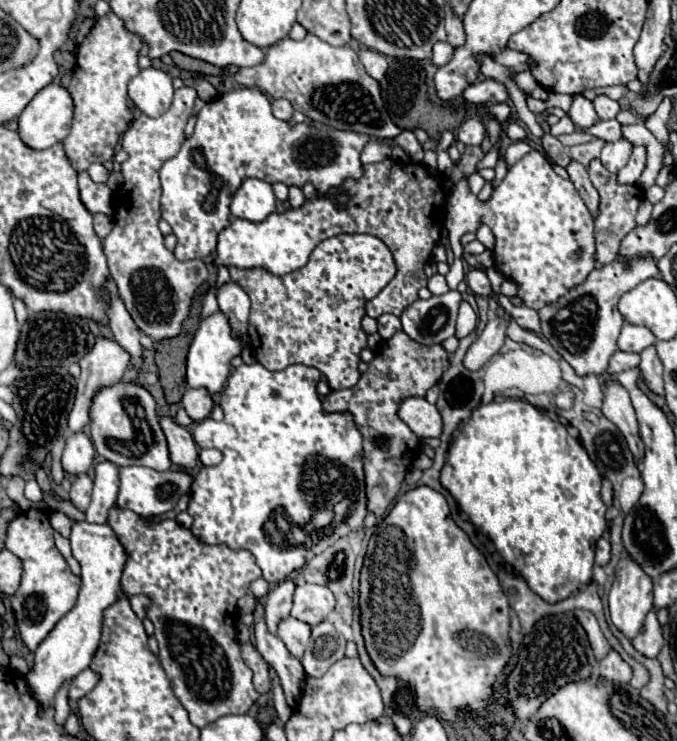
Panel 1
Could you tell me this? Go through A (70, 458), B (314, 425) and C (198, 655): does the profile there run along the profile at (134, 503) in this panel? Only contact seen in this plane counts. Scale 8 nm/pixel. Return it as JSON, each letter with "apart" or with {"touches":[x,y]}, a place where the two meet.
{"A":"apart","B":{"touches":[192,483]},"C":{"touches":[129,509]}}

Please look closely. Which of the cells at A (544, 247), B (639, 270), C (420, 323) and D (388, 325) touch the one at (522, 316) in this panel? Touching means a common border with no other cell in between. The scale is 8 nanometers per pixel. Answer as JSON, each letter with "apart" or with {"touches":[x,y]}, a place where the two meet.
{"A":{"touches":[530,308]},"B":{"touches":[538,323]},"C":"apart","D":"apart"}

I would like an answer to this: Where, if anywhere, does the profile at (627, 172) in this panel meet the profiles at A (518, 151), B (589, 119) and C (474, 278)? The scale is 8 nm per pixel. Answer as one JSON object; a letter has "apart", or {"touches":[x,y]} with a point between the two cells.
{"A":"apart","B":"apart","C":"apart"}

